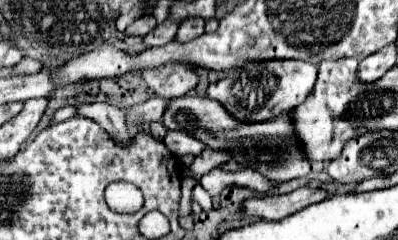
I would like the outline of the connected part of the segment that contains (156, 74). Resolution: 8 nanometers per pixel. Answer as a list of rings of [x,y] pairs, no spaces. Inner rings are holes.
[[[165,63],[153,69],[143,69],[141,77],[149,89],[163,99],[187,95],[199,83],[199,77],[193,71],[191,63]]]

